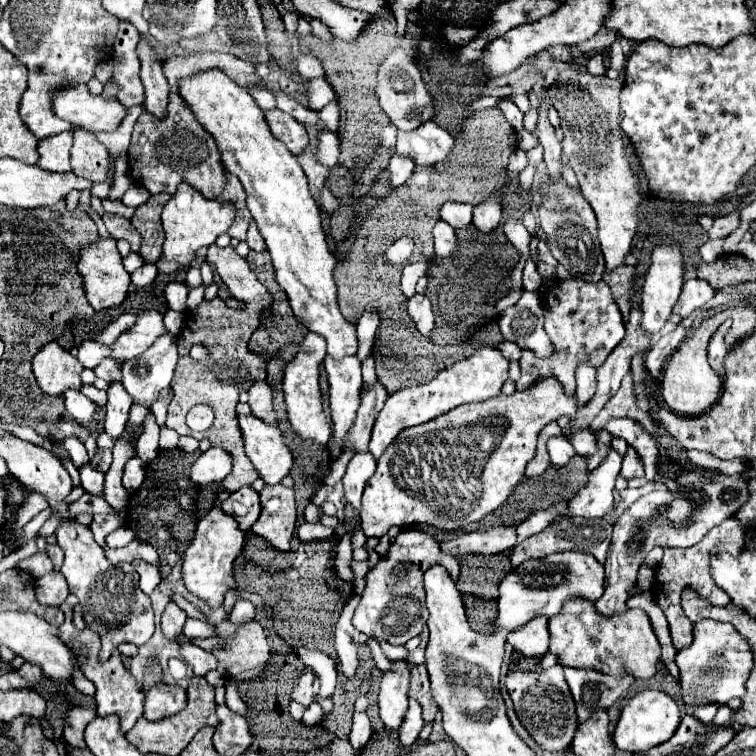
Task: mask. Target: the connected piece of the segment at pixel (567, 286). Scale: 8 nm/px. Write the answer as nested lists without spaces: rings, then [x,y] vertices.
[[[552,282],[548,292],[544,294],[544,314],[546,314],[546,332],[556,348],[554,356],[548,360],[540,360],[532,356],[532,352],[522,352],[520,368],[522,376],[516,382],[516,390],[528,390],[534,382],[542,378],[556,378],[562,384],[567,395],[576,390],[574,372],[582,362],[597,362],[601,366],[614,346],[624,338],[624,322],[622,314],[612,298],[610,286],[600,282]]]

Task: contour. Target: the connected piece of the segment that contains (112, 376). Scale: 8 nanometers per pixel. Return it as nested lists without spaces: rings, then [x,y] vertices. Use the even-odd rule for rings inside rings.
[[[104,358],[94,372],[96,372],[96,376],[100,376],[100,378],[108,380],[108,382],[121,381],[122,379],[120,366],[112,358]]]

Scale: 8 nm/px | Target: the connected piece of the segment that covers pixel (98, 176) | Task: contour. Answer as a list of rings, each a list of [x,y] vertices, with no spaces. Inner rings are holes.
[[[74,130],[74,144],[70,150],[70,164],[76,176],[88,178],[94,184],[106,180],[106,148],[92,132]]]

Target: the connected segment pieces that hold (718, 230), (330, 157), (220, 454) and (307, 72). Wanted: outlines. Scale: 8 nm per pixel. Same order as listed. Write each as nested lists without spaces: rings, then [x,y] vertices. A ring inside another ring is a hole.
[[[726,214],[714,220],[714,226],[708,230],[708,240],[726,238],[738,226],[738,214]]]
[[[318,132],[318,148],[316,148],[316,158],[320,160],[320,164],[324,164],[326,168],[334,168],[336,166],[336,158],[338,158],[338,136],[334,132]]]
[[[212,446],[206,452],[200,454],[200,458],[192,464],[192,482],[196,484],[210,484],[210,482],[222,482],[232,468],[232,456],[218,448]]]
[[[302,54],[296,60],[296,70],[298,70],[300,76],[304,76],[304,80],[314,80],[318,76],[324,76],[324,70],[322,70],[320,62],[312,54]]]

